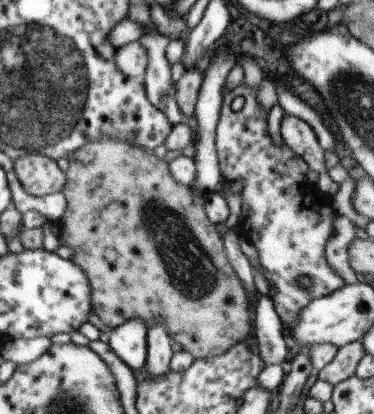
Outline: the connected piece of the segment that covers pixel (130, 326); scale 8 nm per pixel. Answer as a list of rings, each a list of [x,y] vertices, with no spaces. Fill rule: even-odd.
[[[130,319],[115,327],[109,334],[108,343],[111,351],[114,351],[135,374],[144,371],[148,355],[146,343],[148,327],[144,325],[144,321]]]

